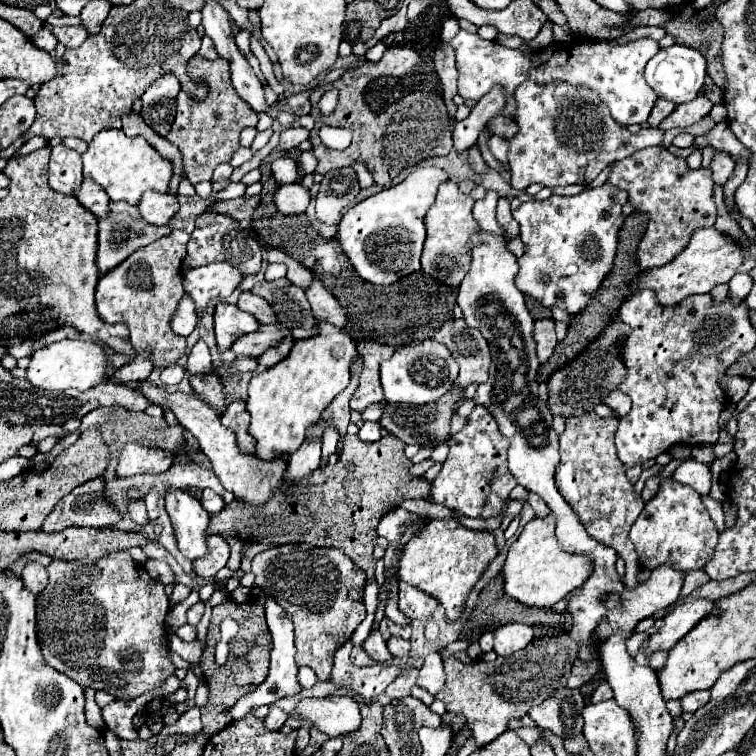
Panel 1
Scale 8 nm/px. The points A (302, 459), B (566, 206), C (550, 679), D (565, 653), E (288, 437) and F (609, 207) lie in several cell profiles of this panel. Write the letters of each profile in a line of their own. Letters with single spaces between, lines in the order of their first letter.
A
B F
C D
E

